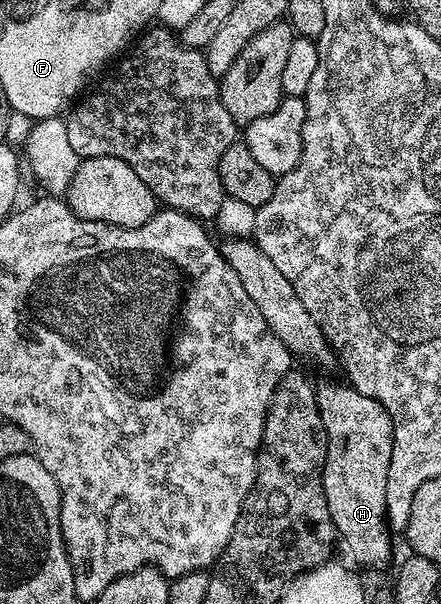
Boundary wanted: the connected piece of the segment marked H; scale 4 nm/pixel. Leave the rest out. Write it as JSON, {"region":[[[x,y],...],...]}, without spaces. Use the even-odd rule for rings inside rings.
{"region":[[[323,384],[315,388],[323,431],[327,437],[323,493],[338,539],[347,543],[352,558],[367,568],[383,568],[391,560],[392,533],[387,523],[385,486],[389,478],[395,431],[381,402],[343,384]],[[353,464],[358,464],[358,474],[354,478]]]}

